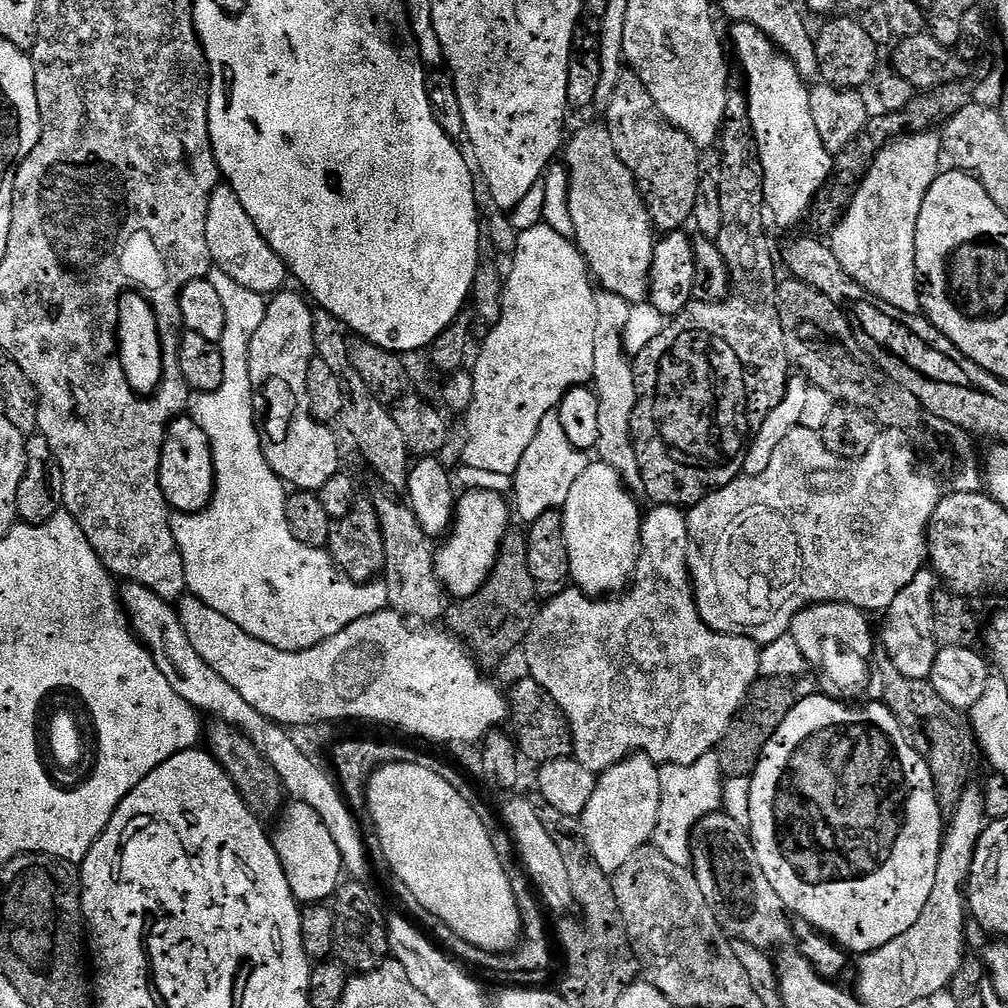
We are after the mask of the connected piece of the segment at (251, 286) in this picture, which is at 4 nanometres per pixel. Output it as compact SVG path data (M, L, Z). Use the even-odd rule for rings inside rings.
M227 182L217 184L212 191L206 220L206 240L210 246L213 265L248 290L275 294L285 287L284 279L289 279L290 276L287 264L268 245L254 218L246 212L246 206L242 206L238 194Z

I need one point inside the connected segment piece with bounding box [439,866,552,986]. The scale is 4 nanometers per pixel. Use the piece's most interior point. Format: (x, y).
(533, 957)

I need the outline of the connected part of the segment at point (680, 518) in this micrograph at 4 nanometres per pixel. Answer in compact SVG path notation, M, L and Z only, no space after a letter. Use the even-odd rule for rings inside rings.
M658 504L651 509L653 512L643 517L642 543L640 557L636 563L636 575L630 581L630 590L625 590L611 598L589 596L575 586L565 587L563 592L551 597L541 607L540 616L534 622L528 639L522 645L522 653L528 659L531 679L536 680L550 694L554 702L572 724L572 750L574 758L586 770L597 774L605 772L610 766L627 760L633 754L643 754L652 759L655 764L692 764L703 755L713 751L724 739L730 722L736 717L736 711L748 697L748 691L761 675L760 653L761 645L745 636L725 636L715 632L702 618L696 605L696 589L692 587L692 575L688 572L688 517L685 509L676 508L672 504Z

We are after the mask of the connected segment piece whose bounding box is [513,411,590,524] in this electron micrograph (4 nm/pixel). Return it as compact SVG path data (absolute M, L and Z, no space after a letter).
M559 411L546 414L539 427L538 434L530 442L525 457L519 463L516 475L513 477L513 491L516 496L516 512L525 519L525 523L532 523L542 514L561 509L566 498L570 496L570 489L575 479L586 470L590 463L589 455L581 448L574 446L562 427Z

